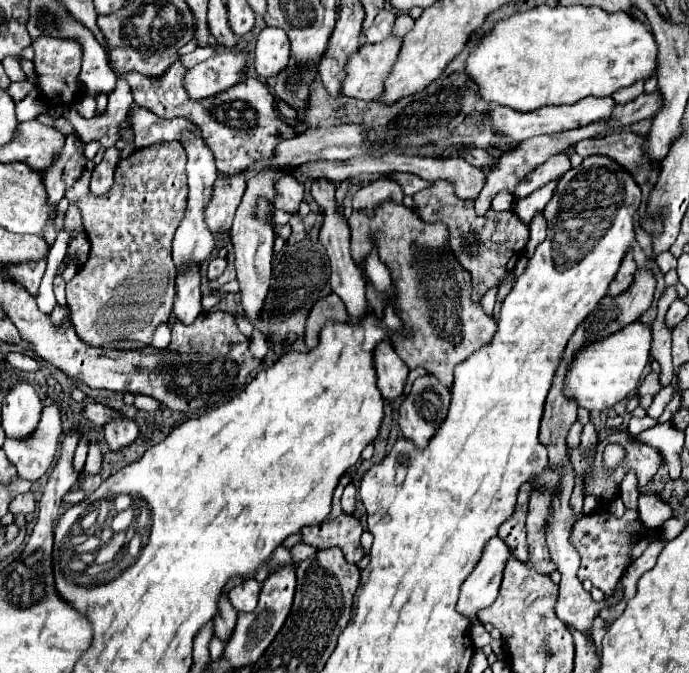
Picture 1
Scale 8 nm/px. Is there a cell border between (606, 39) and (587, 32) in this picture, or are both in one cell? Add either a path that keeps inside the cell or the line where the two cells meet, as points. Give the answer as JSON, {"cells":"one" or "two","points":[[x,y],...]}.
{"cells":"one","points":[[601,36]]}

